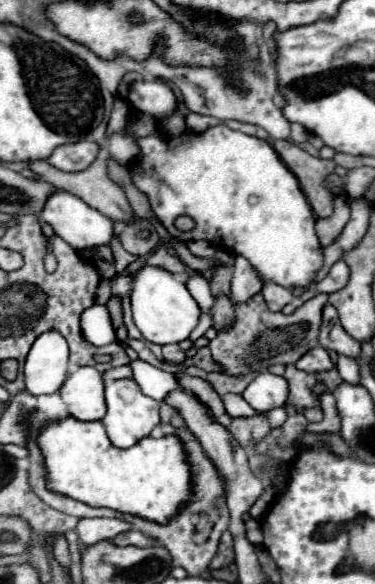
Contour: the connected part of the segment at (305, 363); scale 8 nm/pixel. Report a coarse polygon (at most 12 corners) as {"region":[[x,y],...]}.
{"region":[[321,345],[295,363],[303,371],[327,371],[331,357]]}

